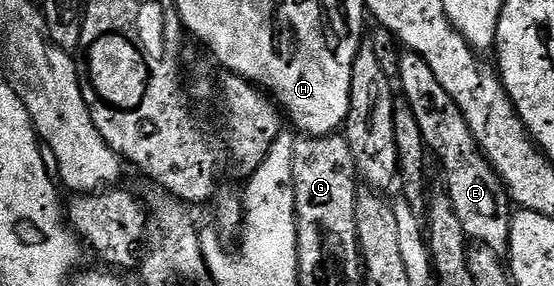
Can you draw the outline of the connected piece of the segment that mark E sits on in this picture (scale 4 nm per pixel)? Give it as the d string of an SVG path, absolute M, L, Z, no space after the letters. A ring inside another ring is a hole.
M409 52L399 53L397 60L396 82L398 78L402 85L401 97L416 118L425 149L438 157L446 173L444 189L452 200L452 208L456 208L456 220L460 220L460 228L471 243L491 252L505 251L510 241L512 210L502 181L482 157L458 105L448 96L448 92L444 92L444 88L440 88L440 80L432 76L432 68L428 68L426 61L419 54Z

